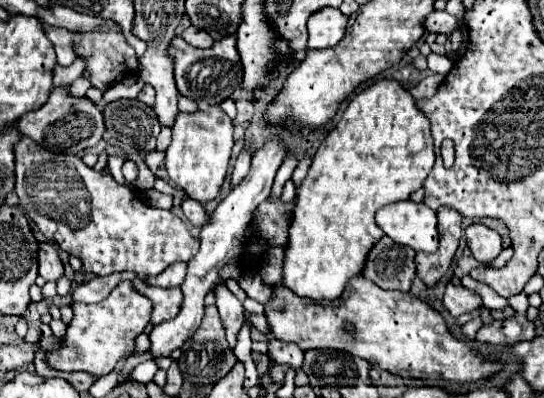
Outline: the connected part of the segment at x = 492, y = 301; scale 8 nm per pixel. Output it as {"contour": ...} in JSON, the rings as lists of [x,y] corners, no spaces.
{"contour":[[[463,275],[463,277],[461,277],[461,283],[463,283],[463,287],[475,291],[475,293],[483,299],[483,305],[489,307],[489,309],[493,309],[493,311],[505,311],[505,307],[509,305],[507,299],[501,297],[501,295],[497,295],[489,285],[479,283],[479,281],[471,279],[469,275]]]}

